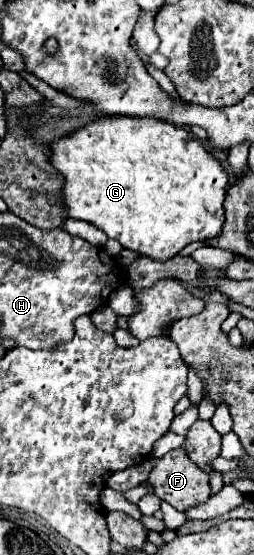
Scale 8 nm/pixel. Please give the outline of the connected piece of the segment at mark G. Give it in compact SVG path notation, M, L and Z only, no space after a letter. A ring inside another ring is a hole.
M97 118L69 136L49 144L49 164L65 180L61 196L67 216L91 222L109 238L121 242L123 248L155 260L167 260L189 242L199 242L221 234L225 222L223 200L227 192L227 174L203 148L203 144L183 126L157 118Z

